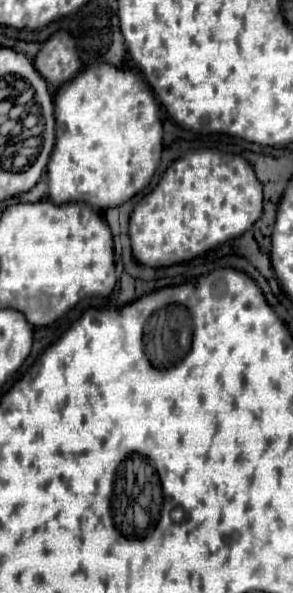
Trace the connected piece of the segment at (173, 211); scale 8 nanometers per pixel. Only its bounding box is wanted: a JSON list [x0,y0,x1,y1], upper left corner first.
[129,150,263,268]

